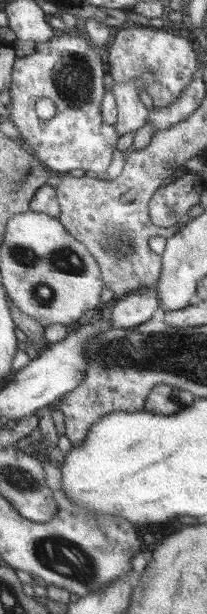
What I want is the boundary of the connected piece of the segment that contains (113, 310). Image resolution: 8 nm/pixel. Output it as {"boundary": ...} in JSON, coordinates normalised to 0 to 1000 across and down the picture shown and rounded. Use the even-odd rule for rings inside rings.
{"boundary":[[[705,471],[676,479],[614,479],[556,487],[512,498],[507,511],[541,534],[614,536],[734,521],[734,515],[773,500],[773,489],[754,485],[754,471]]]}

